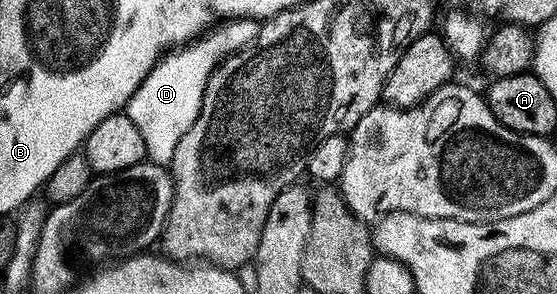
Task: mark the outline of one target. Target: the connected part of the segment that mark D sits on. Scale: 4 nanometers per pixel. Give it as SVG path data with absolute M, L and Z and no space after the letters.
M239 18L219 23L217 27L178 51L165 53L153 65L127 102L124 111L140 130L151 164L169 165L180 138L184 138L192 122L196 122L196 114L202 105L202 95L211 72L227 56L237 52L245 44L251 44L256 38L260 24L256 20Z

